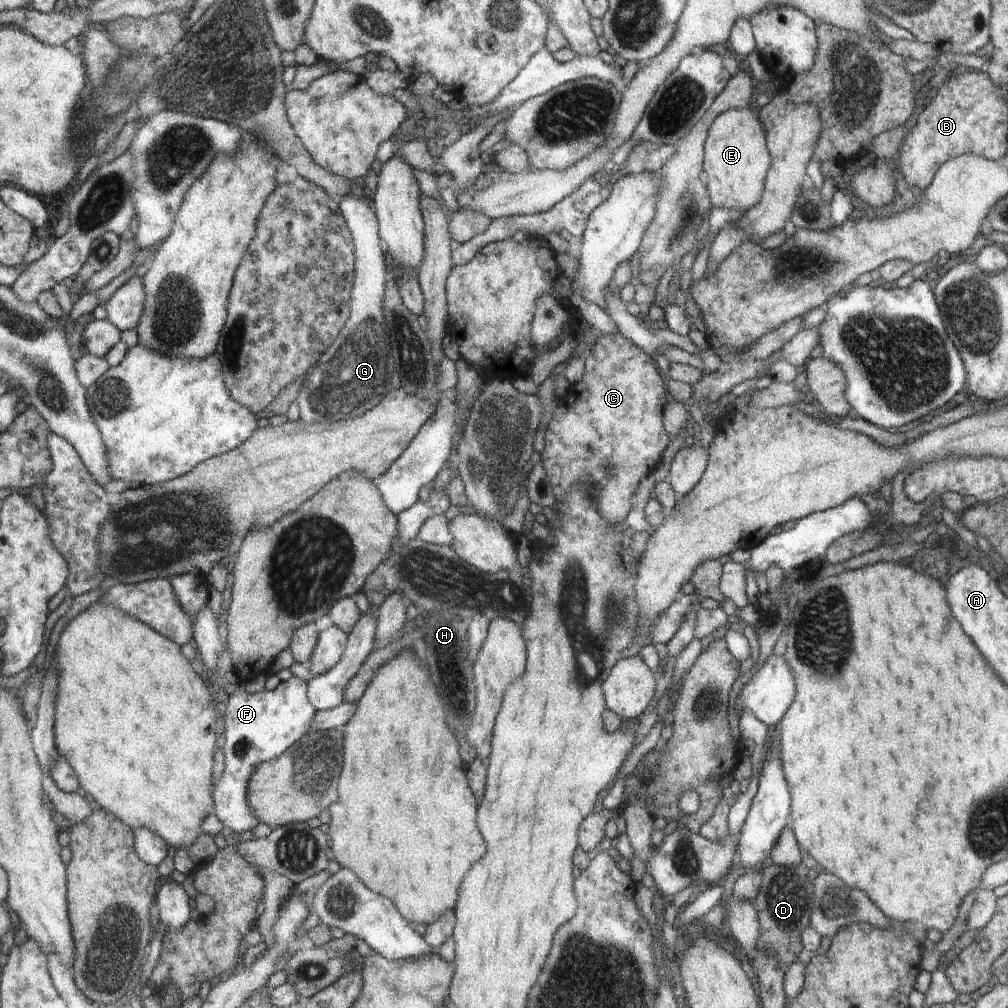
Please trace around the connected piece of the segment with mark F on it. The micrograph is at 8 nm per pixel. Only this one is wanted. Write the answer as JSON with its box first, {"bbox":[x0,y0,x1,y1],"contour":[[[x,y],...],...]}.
{"bbox":[213,675,315,834],"contour":[[[292,675],[288,680],[281,681],[281,683],[271,691],[263,691],[257,693],[247,692],[241,689],[240,685],[247,683],[244,680],[235,680],[237,682],[237,689],[225,698],[225,705],[223,706],[223,714],[225,718],[222,719],[222,746],[224,753],[224,771],[222,777],[216,784],[216,792],[213,793],[215,804],[215,815],[219,818],[223,826],[234,830],[237,834],[245,830],[251,830],[258,824],[258,819],[255,813],[251,811],[247,803],[247,782],[251,776],[254,775],[255,768],[260,763],[278,758],[284,754],[294,744],[307,734],[307,728],[311,726],[311,722],[315,718],[315,707],[309,700],[308,684],[306,681]]]}

